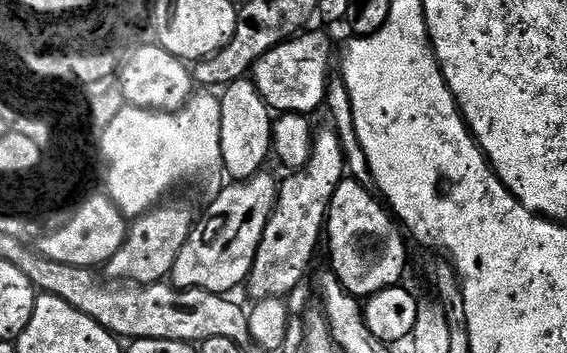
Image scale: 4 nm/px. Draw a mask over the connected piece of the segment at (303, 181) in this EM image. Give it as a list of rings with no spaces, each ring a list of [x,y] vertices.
[[[332,128],[318,129],[311,143],[309,161],[288,176],[290,178],[286,182],[280,183],[277,203],[263,232],[249,273],[247,291],[249,290],[253,302],[262,302],[268,298],[288,299],[289,293],[304,280],[317,245],[320,242],[322,245],[335,188],[339,188],[339,184],[347,178],[345,153],[337,131]]]

